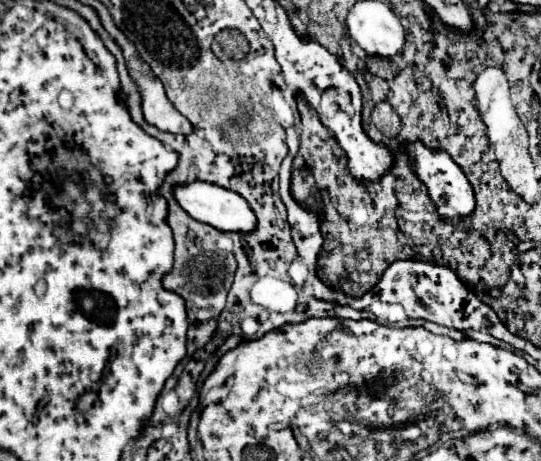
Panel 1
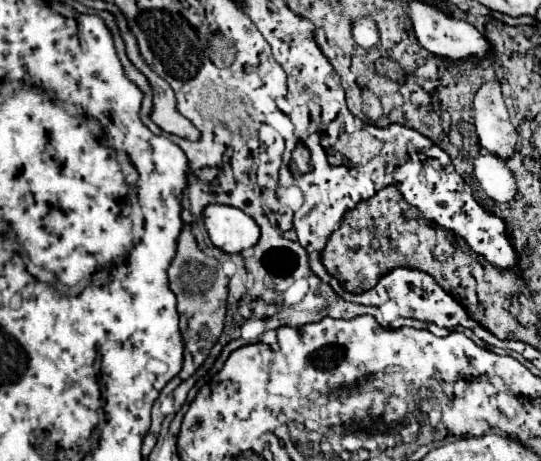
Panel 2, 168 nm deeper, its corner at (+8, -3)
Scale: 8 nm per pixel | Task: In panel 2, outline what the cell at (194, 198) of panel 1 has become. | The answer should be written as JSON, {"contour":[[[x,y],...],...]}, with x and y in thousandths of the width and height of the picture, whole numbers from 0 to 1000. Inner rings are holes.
{"contour":[[[384,443],[373,456],[373,477],[392,529],[414,547],[440,551],[477,525],[477,486],[444,451],[421,443]]]}

